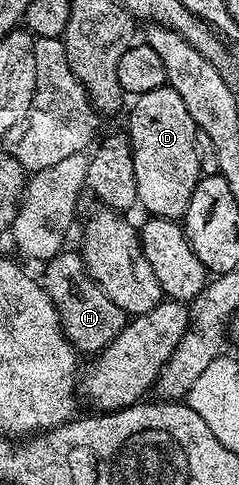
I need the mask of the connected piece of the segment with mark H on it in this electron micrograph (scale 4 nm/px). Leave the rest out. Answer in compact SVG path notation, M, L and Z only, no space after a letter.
M62 251L56 253L44 266L44 288L47 290L57 314L61 317L61 327L65 338L72 343L78 354L96 355L119 335L127 324L127 315L97 286L97 282L87 275L85 258L80 252Z

